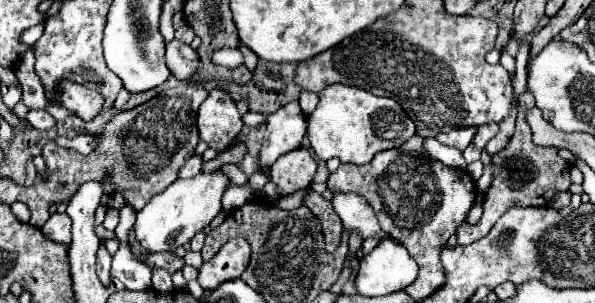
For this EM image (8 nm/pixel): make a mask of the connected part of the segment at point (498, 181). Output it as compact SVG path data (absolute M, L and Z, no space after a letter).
M525 90L519 98L517 98L517 106L519 106L519 114L517 114L517 130L513 134L513 138L509 140L509 144L491 156L491 166L493 166L493 182L485 192L485 200L483 200L483 216L477 222L477 226L471 226L469 222L463 222L457 228L457 244L459 246L467 246L479 238L483 238L493 224L497 222L497 218L511 206L549 206L551 198L557 192L563 192L571 186L569 180L569 164L563 162L557 154L555 148L541 148L535 146L531 140L531 128L527 126L525 120L525 110L531 110L535 106L535 98L529 90Z

